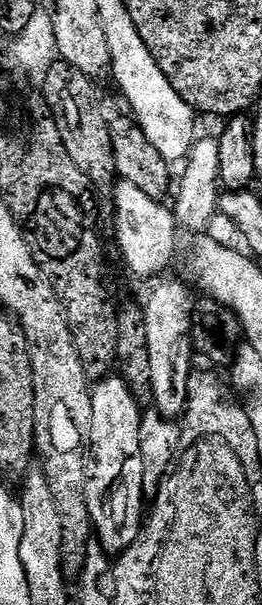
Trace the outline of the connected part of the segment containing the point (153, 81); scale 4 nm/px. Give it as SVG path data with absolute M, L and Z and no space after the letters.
M119 33L115 43L107 43L111 59L110 74L127 99L138 123L140 132L153 147L160 151L169 163L182 162L190 156L197 134L195 134L196 112L173 91L172 83L161 71L145 47L140 33Z

